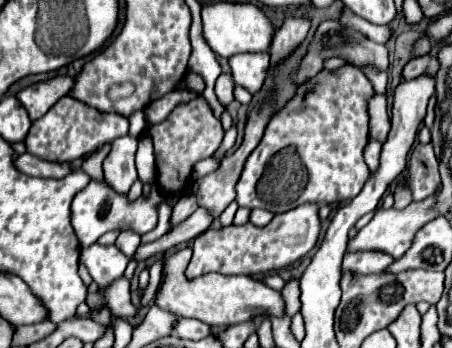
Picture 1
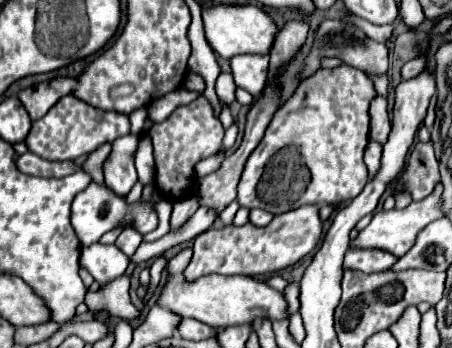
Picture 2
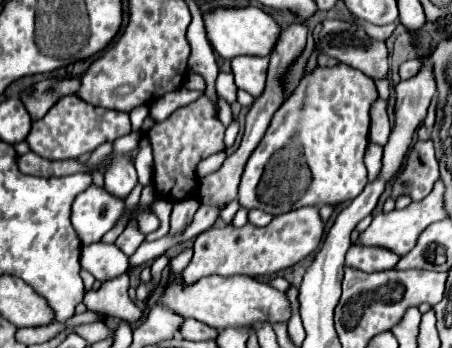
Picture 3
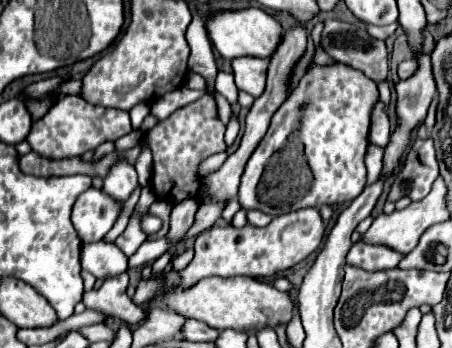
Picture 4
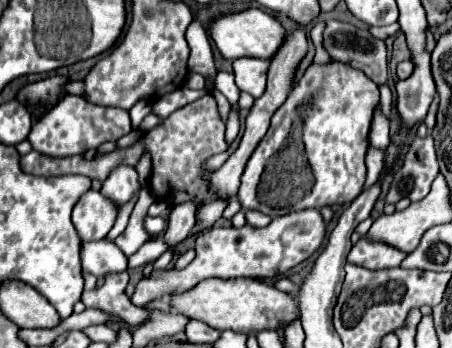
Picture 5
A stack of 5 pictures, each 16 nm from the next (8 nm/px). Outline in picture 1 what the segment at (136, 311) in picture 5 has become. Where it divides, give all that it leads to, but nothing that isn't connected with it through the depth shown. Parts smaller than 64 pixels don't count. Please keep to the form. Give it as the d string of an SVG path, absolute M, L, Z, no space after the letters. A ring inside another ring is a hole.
M126 278L112 282L112 288L108 288L104 296L100 296L98 292L88 294L85 302L88 302L90 308L96 304L108 304L108 308L112 308L112 314L120 318L132 318L138 312L130 302L130 282Z

